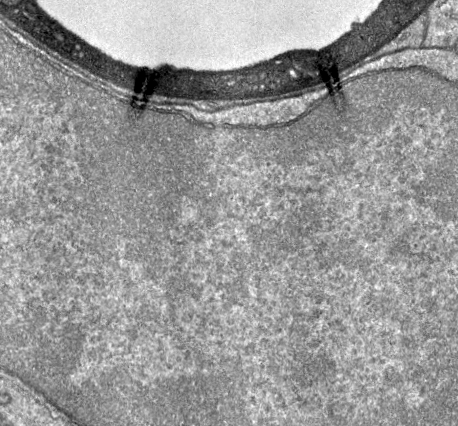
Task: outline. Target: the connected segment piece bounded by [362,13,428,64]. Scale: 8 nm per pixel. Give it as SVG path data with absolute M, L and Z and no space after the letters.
M427 13L407 26L392 42L378 50L375 54L366 57L362 61L368 63L386 54L401 51L407 48L421 48L426 37L428 25Z

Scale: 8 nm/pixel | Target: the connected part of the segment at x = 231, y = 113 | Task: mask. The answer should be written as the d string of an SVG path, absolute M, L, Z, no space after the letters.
M328 86L320 90L314 90L305 94L285 97L281 99L272 99L251 104L239 104L233 107L220 110L203 110L185 104L158 104L145 102L150 110L160 110L164 112L180 112L190 115L193 119L201 123L221 126L239 126L239 127L275 127L290 124L301 117L309 107L315 102L323 99L332 92L333 86Z

